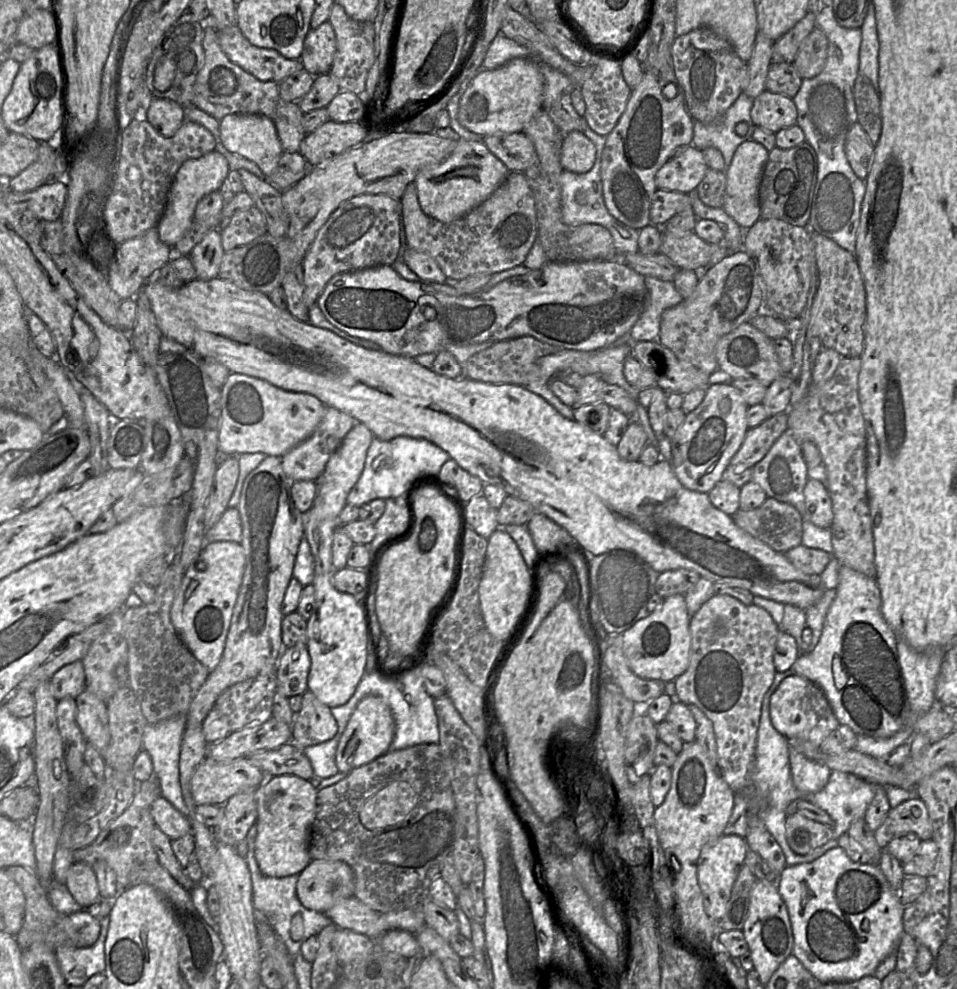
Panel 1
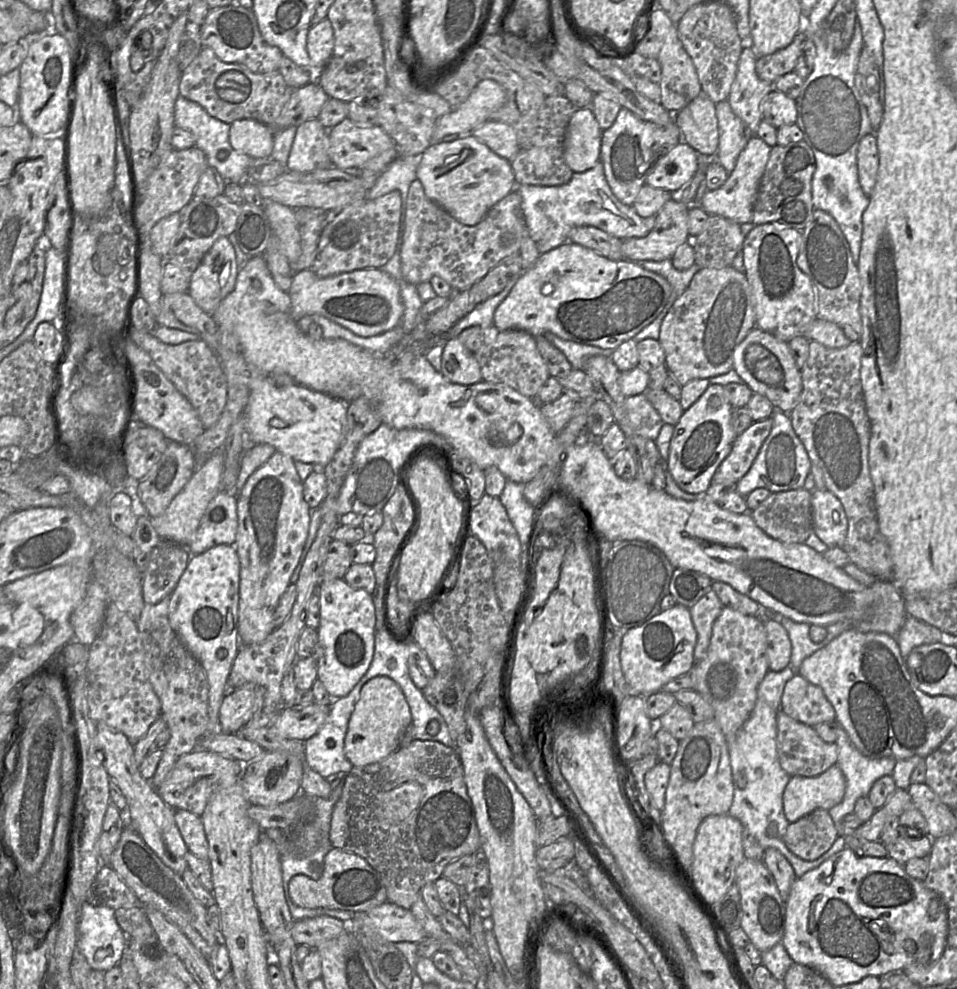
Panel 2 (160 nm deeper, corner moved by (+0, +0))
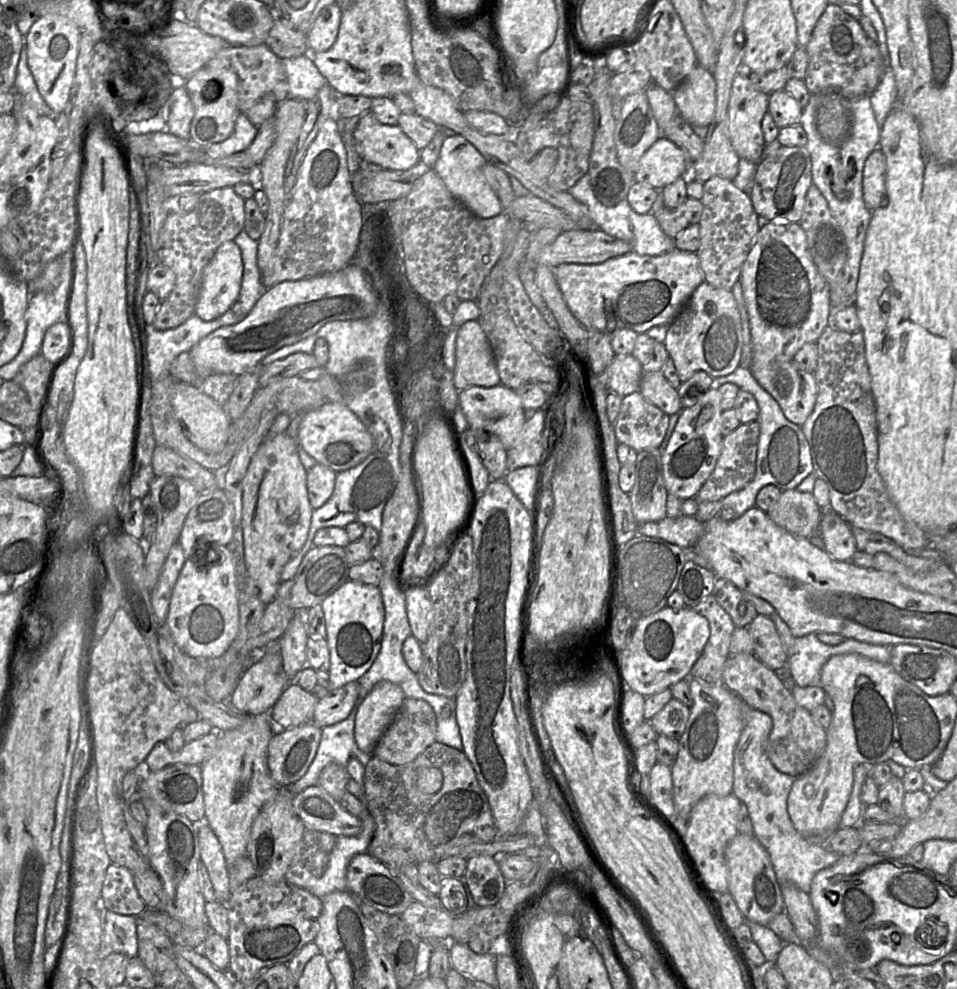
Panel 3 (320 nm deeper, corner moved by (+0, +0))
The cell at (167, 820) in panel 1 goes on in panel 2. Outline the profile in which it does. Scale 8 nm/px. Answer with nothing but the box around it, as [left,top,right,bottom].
[174,809,209,860]

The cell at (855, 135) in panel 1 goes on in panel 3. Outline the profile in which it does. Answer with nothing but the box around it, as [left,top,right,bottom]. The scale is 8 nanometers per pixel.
[863,148,886,212]

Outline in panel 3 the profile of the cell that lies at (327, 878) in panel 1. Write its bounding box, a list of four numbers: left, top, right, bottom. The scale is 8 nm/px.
[346,852,414,915]

